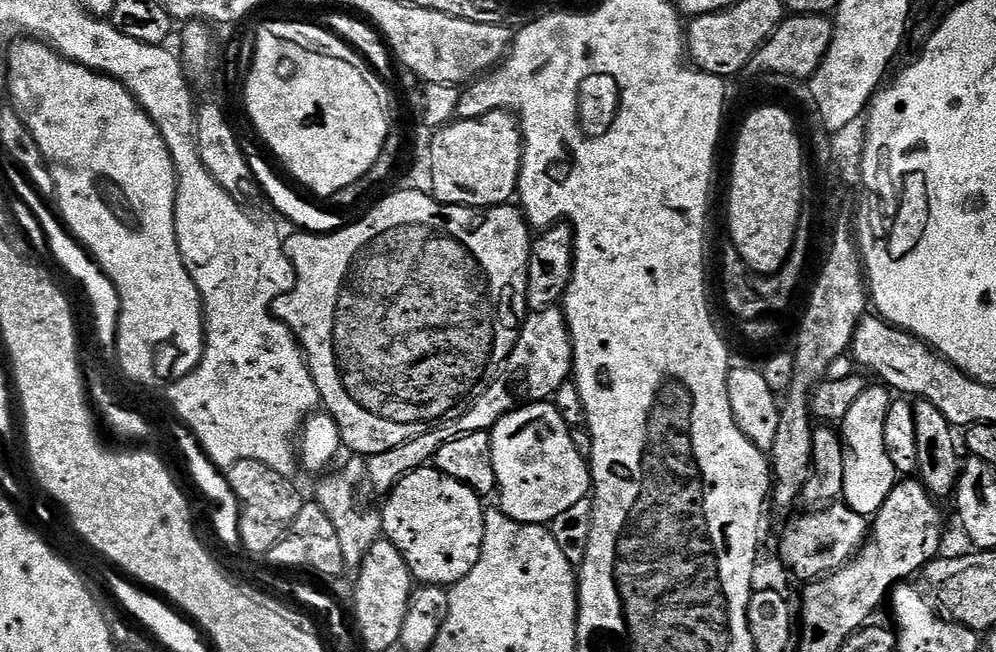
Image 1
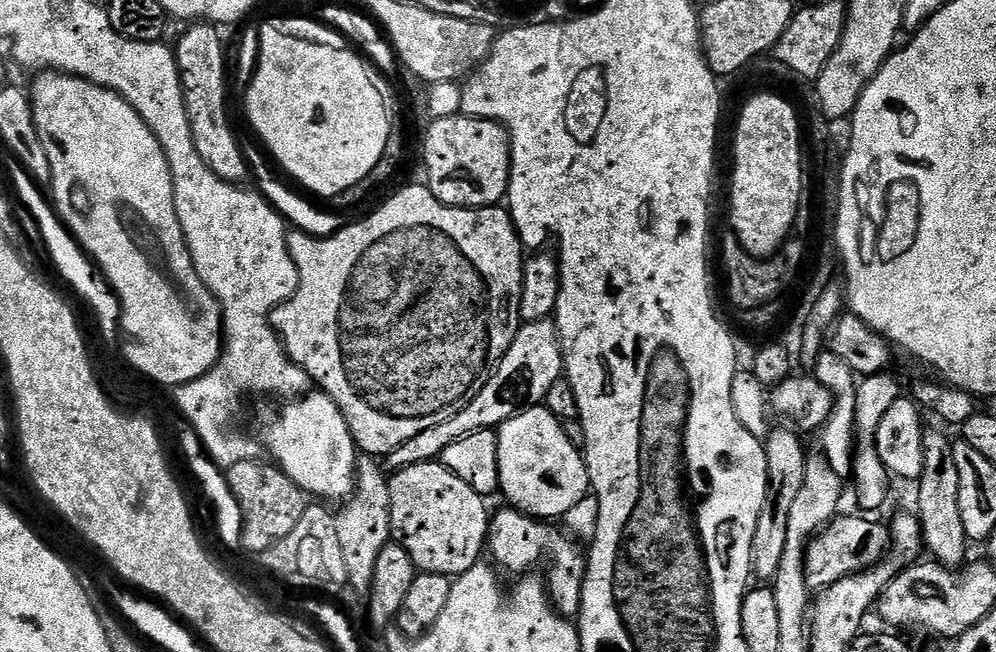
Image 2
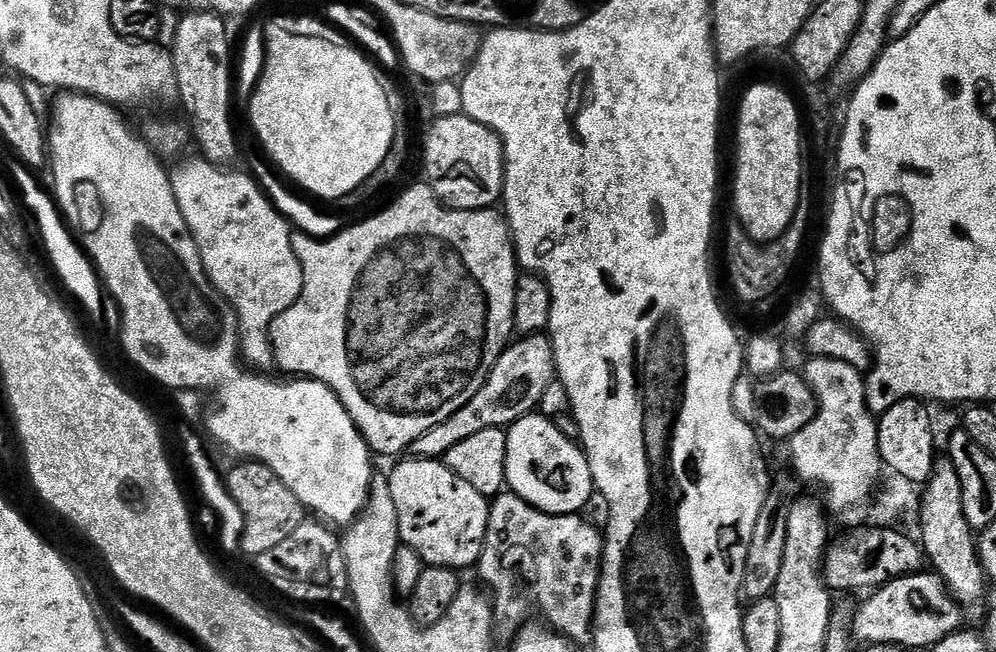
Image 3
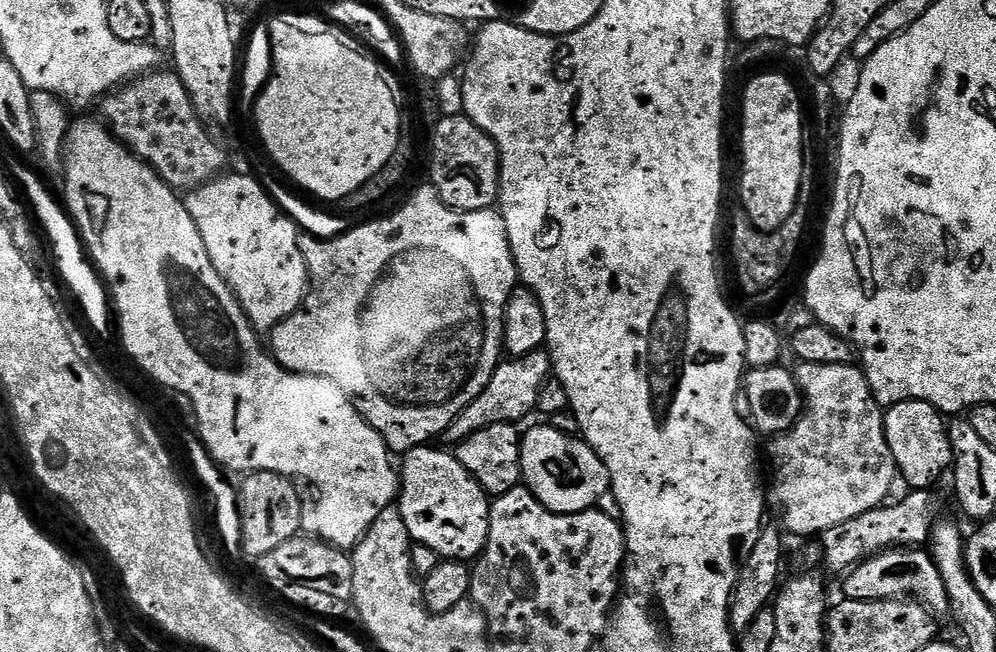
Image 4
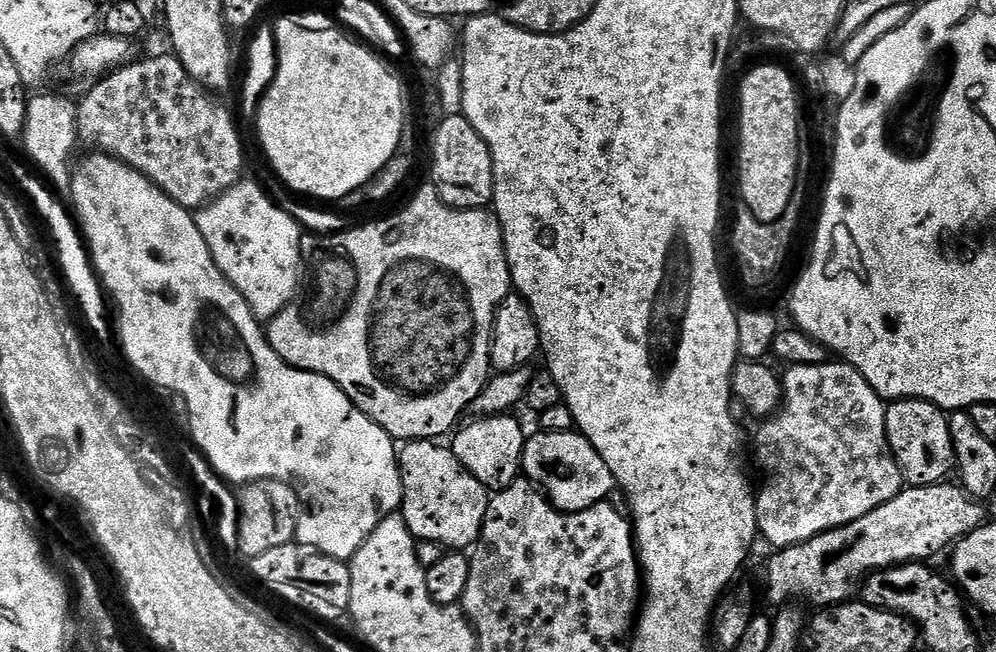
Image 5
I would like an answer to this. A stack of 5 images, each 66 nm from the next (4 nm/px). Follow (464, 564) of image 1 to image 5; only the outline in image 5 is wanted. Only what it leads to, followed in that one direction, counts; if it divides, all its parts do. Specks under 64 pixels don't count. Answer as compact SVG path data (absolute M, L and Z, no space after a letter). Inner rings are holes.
M413 440L405 443L399 449L400 477L404 487L402 515L408 531L416 540L429 540L439 544L445 550L468 550L480 538L490 492L489 489L482 486L482 482L478 482L478 478L474 478L474 474L467 472L462 466L462 462L458 462L458 458L452 453L451 447L444 445L443 448L440 444L443 443L430 440Z

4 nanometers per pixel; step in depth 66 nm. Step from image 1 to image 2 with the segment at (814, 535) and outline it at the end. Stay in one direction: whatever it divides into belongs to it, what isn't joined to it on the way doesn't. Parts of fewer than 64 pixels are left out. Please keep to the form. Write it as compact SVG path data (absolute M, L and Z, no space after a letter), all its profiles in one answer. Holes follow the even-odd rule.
M837 515L826 528L817 532L808 542L808 549L804 551L804 573L809 589L823 590L842 582L847 576L856 576L859 572L867 572L876 567L889 555L890 532L878 521L867 515L844 516Z

